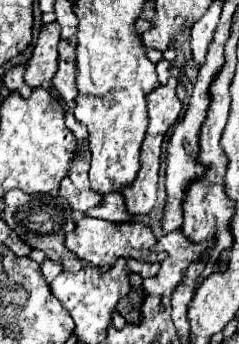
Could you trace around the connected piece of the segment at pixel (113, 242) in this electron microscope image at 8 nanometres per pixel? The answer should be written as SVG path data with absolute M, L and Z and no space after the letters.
M81 218L77 220L77 228L65 234L65 246L83 262L91 266L99 266L99 270L107 270L115 262L115 258L135 258L147 262L151 256L151 248L155 246L155 236L151 228L141 222L105 222L97 218Z

